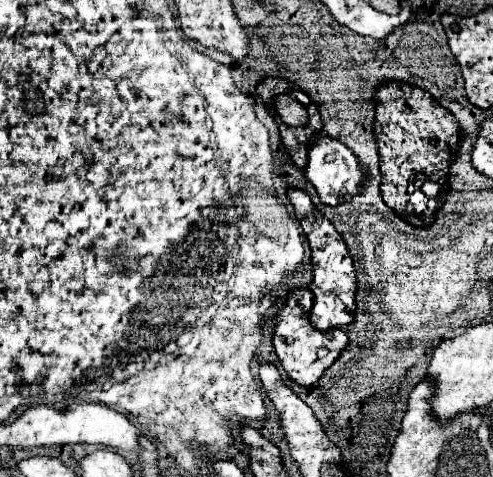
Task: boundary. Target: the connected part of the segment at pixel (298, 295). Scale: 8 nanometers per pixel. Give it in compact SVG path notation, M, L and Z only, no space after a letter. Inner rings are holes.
M298 287L294 291L288 293L282 309L276 313L274 317L274 333L272 333L272 343L276 349L276 355L284 367L284 371L288 373L288 377L300 385L312 385L320 379L320 375L336 361L336 357L340 355L340 351L346 347L348 337L344 333L344 329L328 329L328 331L320 331L314 329L308 321L308 313L310 313L310 305L314 301L314 295L310 293L310 289ZM326 347L328 355L318 355L318 349Z

